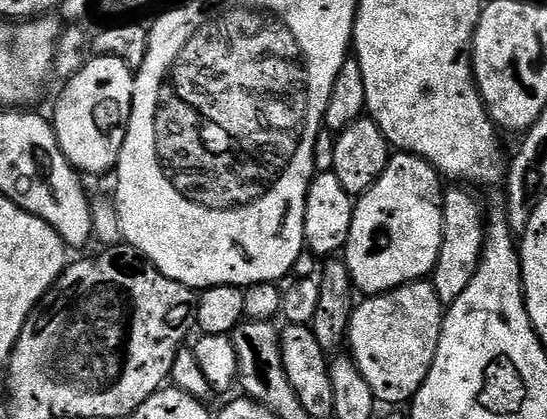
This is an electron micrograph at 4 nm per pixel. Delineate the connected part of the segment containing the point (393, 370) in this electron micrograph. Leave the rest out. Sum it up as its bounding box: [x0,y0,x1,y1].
[348,280,446,403]

